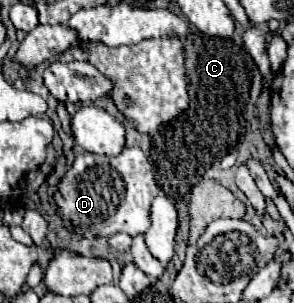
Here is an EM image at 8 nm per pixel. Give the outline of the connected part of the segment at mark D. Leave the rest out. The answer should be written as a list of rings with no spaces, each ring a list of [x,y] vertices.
[[[125,147],[117,157],[101,157],[93,153],[75,157],[73,167],[59,183],[55,205],[87,239],[111,237],[115,233],[135,237],[149,229],[149,205],[157,195],[161,195],[161,189],[153,179],[149,159],[141,149]]]

